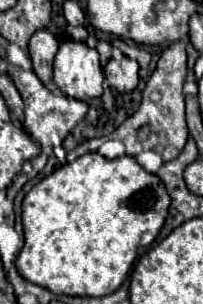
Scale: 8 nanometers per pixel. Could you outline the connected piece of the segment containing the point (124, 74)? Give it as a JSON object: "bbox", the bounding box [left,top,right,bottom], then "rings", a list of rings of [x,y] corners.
{"bbox":[105,56,139,92],"rings":[[[127,56],[121,62],[109,60],[109,64],[105,66],[105,80],[119,92],[131,92],[139,82],[137,70],[139,70],[137,62]]]}

